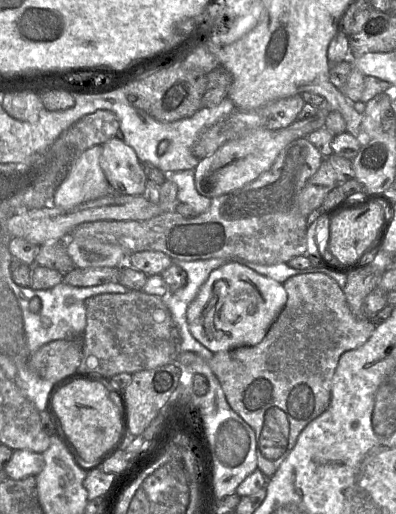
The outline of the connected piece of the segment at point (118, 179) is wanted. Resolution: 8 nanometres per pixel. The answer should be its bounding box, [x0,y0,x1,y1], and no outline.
[100,137,147,196]

